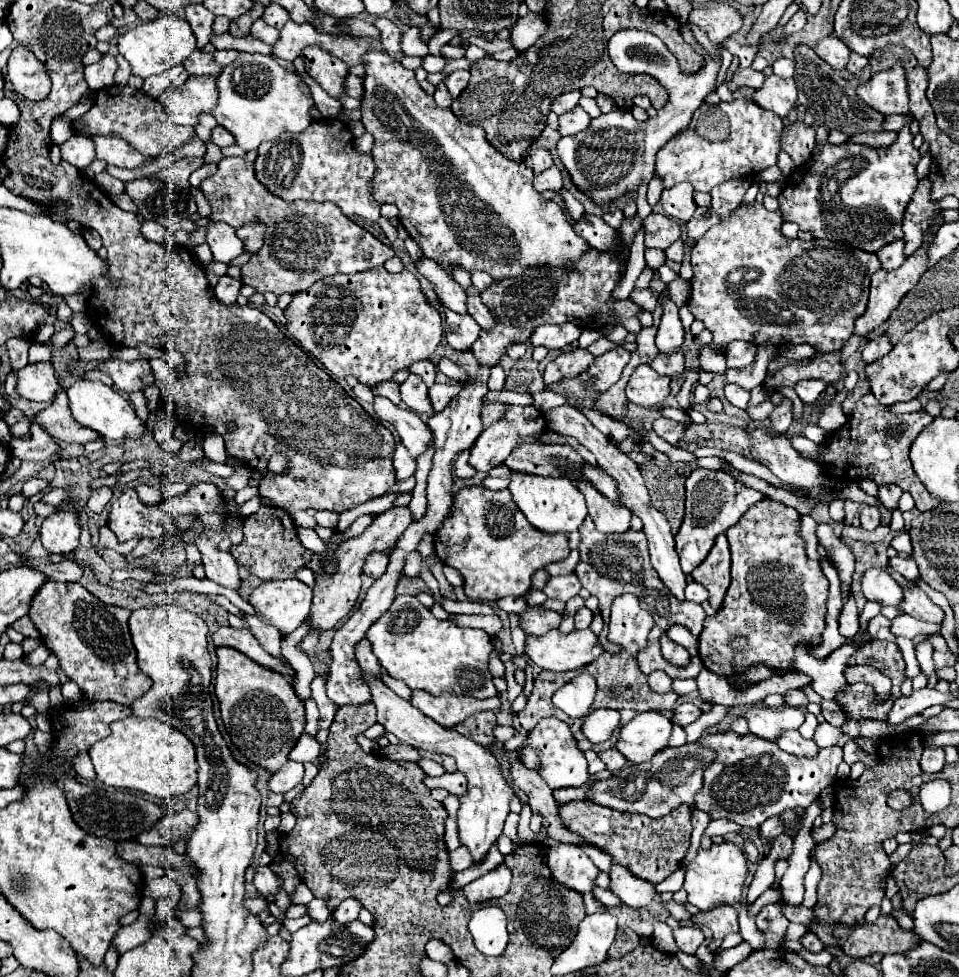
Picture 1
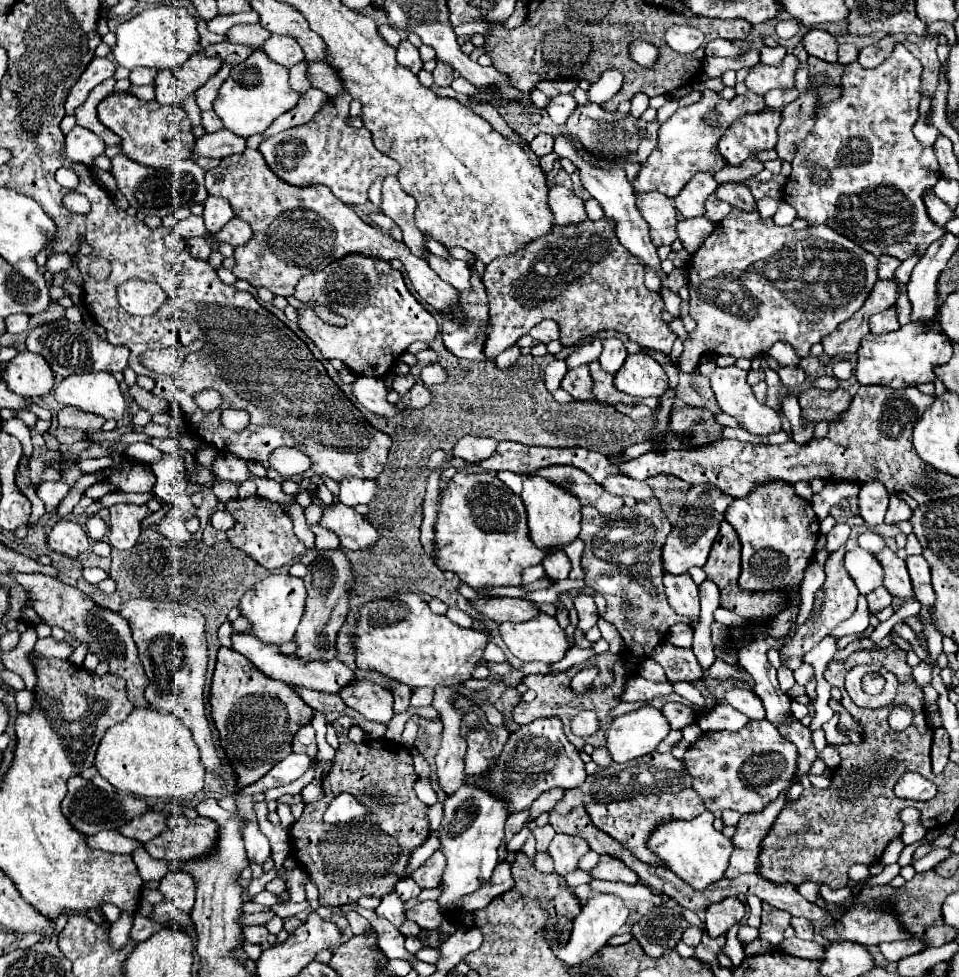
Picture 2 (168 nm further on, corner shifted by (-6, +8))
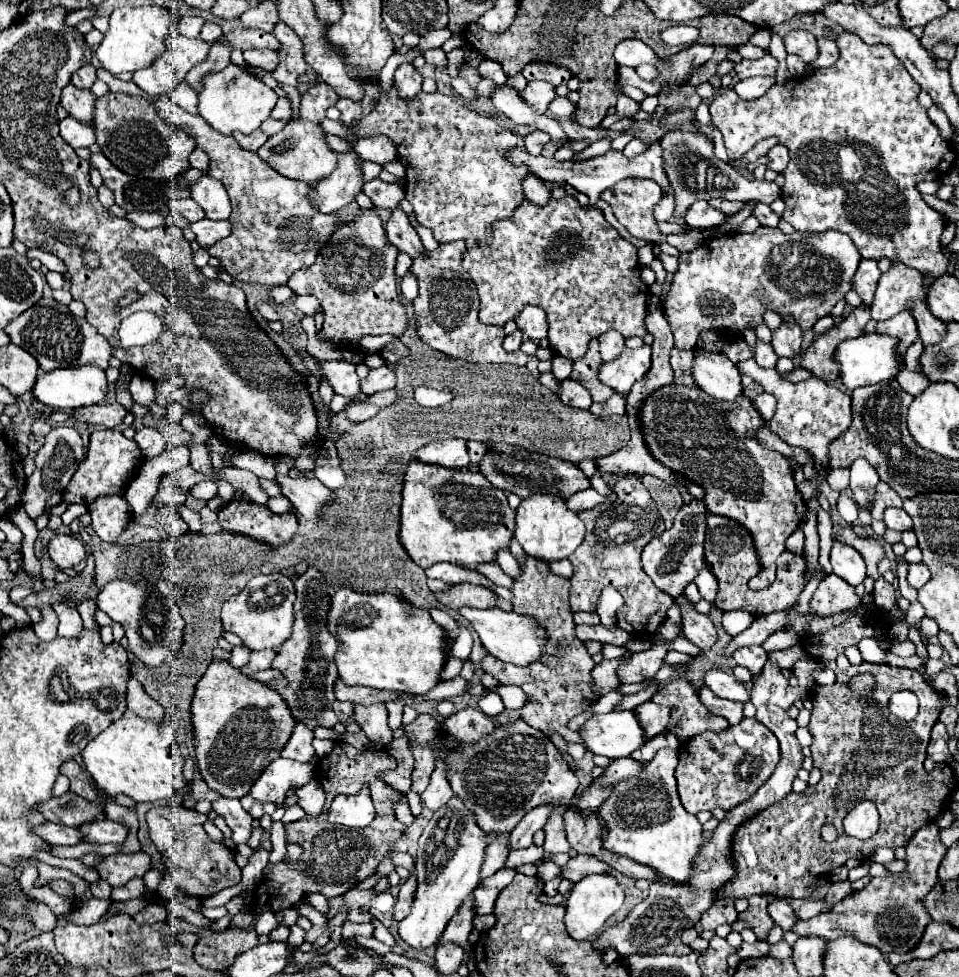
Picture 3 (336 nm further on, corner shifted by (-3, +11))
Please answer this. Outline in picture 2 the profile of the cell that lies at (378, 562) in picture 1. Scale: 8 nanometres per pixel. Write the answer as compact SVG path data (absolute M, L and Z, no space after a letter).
M335 503L325 509L321 525L335 531L341 539L341 547L351 551L363 551L379 541L377 529L351 507Z

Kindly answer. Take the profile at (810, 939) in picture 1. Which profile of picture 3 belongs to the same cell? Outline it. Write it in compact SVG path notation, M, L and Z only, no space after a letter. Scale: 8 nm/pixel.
M770 900L768 902L768 914L772 916L772 920L782 928L782 930L790 930L792 924L796 922L796 916L794 916L794 910L788 902L784 900Z

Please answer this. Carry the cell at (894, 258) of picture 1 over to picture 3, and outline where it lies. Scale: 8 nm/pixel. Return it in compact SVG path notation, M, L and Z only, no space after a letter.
M862 260L854 278L852 278L852 290L858 292L858 296L862 298L860 308L870 308L872 300L874 300L874 290L876 290L876 280L880 278L880 270L876 266L876 262L872 260Z

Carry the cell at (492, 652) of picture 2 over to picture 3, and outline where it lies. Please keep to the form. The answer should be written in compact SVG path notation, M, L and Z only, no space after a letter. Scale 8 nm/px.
M450 658L450 662L446 662L442 674L440 674L440 682L446 682L450 678L456 678L458 672L462 668L462 660L456 660L456 658Z

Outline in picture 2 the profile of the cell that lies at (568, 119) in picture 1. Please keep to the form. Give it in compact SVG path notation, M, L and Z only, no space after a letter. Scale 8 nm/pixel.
M559 95L559 97L555 97L555 99L549 101L547 113L553 119L553 123L563 125L571 117L571 113L575 109L577 109L577 101L571 95Z

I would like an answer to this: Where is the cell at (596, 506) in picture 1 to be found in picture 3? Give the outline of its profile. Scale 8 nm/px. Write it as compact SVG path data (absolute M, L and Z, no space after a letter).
M486 442L488 454L478 464L478 472L484 474L492 486L502 488L504 492L512 492L518 498L528 498L532 494L554 494L560 498L570 498L572 494L590 488L588 478L576 464L568 464L566 460L546 456L540 452L530 452L522 446L512 446L504 442Z

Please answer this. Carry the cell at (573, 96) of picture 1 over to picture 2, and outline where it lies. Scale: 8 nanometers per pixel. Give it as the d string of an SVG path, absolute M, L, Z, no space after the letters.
M569 79L569 81L543 81L537 87L539 91L543 91L547 97L557 97L563 93L573 93L577 89L577 81Z

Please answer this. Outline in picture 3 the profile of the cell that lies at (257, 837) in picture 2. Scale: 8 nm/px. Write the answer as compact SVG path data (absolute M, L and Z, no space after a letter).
M216 798L212 802L212 810L222 816L228 824L228 828L232 830L232 840L234 844L242 844L250 838L252 832L252 818L250 814L240 806L240 800L232 800L232 798Z

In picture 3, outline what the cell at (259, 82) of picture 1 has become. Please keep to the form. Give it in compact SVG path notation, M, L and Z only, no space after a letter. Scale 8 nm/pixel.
M228 64L220 72L206 74L202 78L202 90L198 94L198 114L220 134L230 136L232 132L250 134L270 116L278 96L274 90L266 88L256 76L252 76L244 66Z

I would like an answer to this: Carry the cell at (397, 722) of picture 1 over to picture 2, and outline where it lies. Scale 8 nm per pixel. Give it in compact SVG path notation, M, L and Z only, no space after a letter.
M461 785L449 799L445 799L445 817L439 827L441 851L447 857L447 867L441 879L443 895L437 901L441 913L461 909L459 899L471 891L477 891L491 877L495 865L499 863L497 851L503 843L507 817L507 801L475 785Z

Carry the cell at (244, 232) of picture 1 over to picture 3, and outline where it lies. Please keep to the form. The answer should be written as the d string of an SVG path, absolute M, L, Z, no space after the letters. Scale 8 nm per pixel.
M204 218L200 222L190 224L190 230L194 232L194 236L196 236L196 240L202 248L210 248L214 242L226 238L232 228L230 228L228 220L208 220L208 218Z

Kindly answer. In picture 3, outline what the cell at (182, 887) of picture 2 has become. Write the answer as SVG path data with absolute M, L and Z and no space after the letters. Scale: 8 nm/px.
M150 868L150 872L144 874L142 880L144 880L144 884L146 884L150 890L158 890L158 886L160 886L160 882L162 882L162 872L156 870L156 868Z

